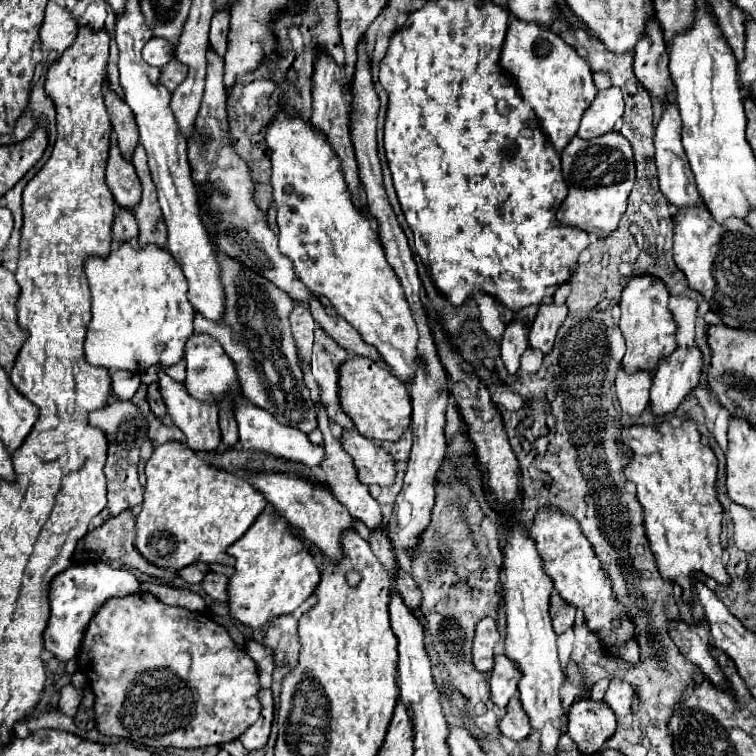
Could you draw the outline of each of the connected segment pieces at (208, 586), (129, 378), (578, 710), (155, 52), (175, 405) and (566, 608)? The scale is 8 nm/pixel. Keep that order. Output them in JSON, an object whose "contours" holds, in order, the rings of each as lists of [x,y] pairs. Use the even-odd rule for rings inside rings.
{"contours":[[[[209,573],[201,585],[203,585],[203,589],[207,591],[207,595],[211,595],[215,601],[227,603],[227,581],[229,581],[229,579],[227,579],[225,575]]],[[[113,371],[111,373],[111,389],[113,393],[121,395],[123,399],[131,399],[135,391],[139,389],[141,379],[137,373],[127,373],[127,371]]],[[[577,699],[569,709],[567,735],[583,755],[595,755],[615,733],[615,727],[615,713],[603,701],[595,703],[591,699]]],[[[153,37],[143,47],[143,59],[145,59],[145,63],[149,63],[153,67],[163,67],[163,65],[167,65],[175,57],[173,51],[175,49],[173,49],[173,45],[167,39]]],[[[159,371],[159,391],[161,391],[163,401],[165,401],[165,405],[167,405],[169,417],[171,417],[173,423],[185,433],[185,437],[187,437],[187,447],[193,449],[193,451],[201,451],[201,453],[217,449],[217,445],[221,443],[219,417],[217,417],[219,407],[217,407],[215,403],[213,403],[213,405],[205,405],[205,403],[193,399],[193,397],[187,393],[187,389],[185,389],[183,383],[173,381],[173,379],[171,379],[169,375],[165,375],[163,371]]],[[[551,593],[551,601],[549,601],[549,615],[551,615],[551,621],[553,621],[553,629],[555,633],[563,633],[567,629],[573,627],[575,623],[575,607],[567,605],[559,593]]]]}

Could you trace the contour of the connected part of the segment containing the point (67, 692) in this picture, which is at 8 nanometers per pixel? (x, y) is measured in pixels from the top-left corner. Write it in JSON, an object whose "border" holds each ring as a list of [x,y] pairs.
{"border":[[[67,685],[67,687],[63,687],[63,691],[61,691],[61,701],[59,701],[59,709],[65,713],[65,715],[75,715],[75,711],[77,711],[77,707],[79,707],[79,703],[81,703],[81,699],[83,699],[83,695],[81,695],[81,689],[77,689],[77,687],[73,687],[73,685]]]}

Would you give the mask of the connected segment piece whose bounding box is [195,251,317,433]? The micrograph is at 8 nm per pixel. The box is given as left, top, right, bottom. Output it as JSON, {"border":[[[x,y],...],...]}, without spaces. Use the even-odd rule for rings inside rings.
{"border":[[[219,251],[217,257],[221,261],[221,279],[227,293],[225,317],[223,321],[209,321],[197,313],[195,331],[215,337],[225,353],[233,359],[239,373],[243,397],[269,411],[281,425],[311,433],[317,429],[317,417],[309,391],[303,385],[303,373],[297,365],[297,347],[289,323],[289,313],[295,305],[293,299],[265,277],[243,267],[239,261]]]}

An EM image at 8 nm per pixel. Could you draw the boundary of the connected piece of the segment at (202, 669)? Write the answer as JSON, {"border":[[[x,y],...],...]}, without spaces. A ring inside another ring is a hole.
{"border":[[[135,593],[135,595],[127,595],[123,599],[109,599],[91,619],[85,637],[83,637],[83,647],[79,653],[79,667],[81,673],[89,679],[89,685],[95,693],[95,715],[97,715],[97,729],[103,735],[117,735],[117,737],[125,737],[131,739],[133,745],[137,747],[149,747],[149,749],[159,749],[159,747],[209,747],[209,745],[223,745],[229,743],[233,739],[237,739],[243,731],[247,731],[261,713],[261,703],[257,699],[259,695],[259,677],[257,677],[257,665],[251,659],[251,655],[245,649],[239,649],[235,645],[235,641],[229,637],[227,629],[221,627],[217,621],[213,621],[209,615],[205,613],[193,613],[189,609],[183,607],[171,607],[165,605],[161,601],[157,601],[153,595],[149,593]]]}

